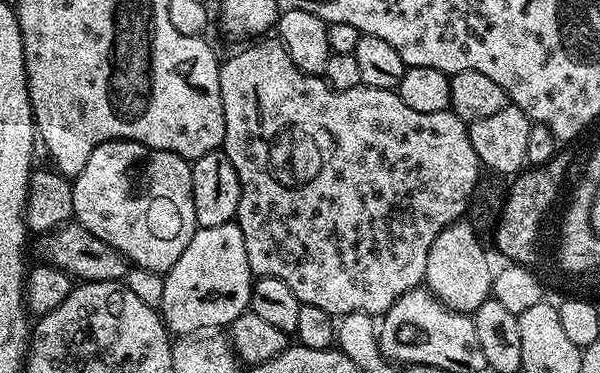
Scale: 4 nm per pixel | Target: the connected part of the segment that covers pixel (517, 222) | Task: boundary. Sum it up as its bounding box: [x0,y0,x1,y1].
[494,149,571,266]

